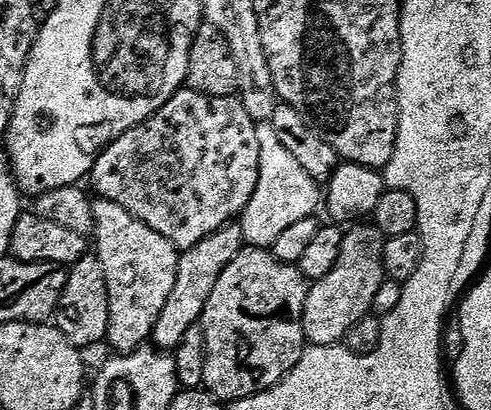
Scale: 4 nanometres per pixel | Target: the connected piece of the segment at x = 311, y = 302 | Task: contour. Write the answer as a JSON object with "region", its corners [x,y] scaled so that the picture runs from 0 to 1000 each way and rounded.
{"region":[[[756,544],[719,546],[703,566],[688,641],[680,641],[680,654],[668,668],[656,671],[656,680],[633,688],[623,720],[615,790],[619,790],[619,829],[629,844],[695,839],[713,798],[721,798],[729,778],[758,763],[762,720],[770,720],[770,700],[778,700],[778,690],[786,683],[784,585],[778,563],[770,563],[770,554]]]}

